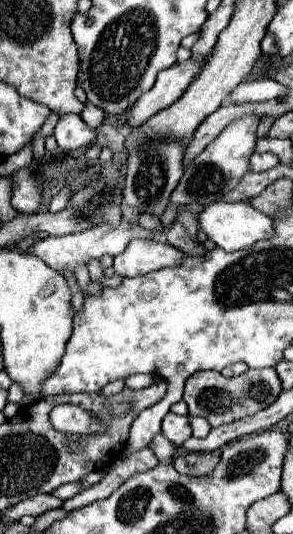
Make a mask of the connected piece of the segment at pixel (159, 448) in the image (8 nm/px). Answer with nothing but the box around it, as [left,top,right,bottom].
[149,433,176,463]

